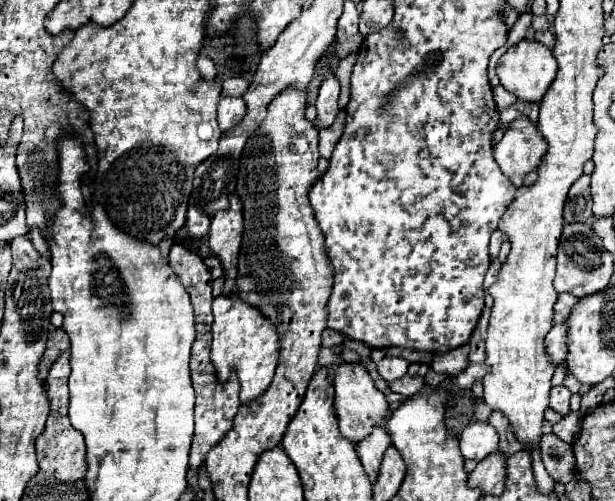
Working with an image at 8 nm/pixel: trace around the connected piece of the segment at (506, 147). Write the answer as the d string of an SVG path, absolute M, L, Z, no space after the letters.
M519 115L507 125L503 139L493 147L493 155L503 175L511 179L515 187L523 185L523 177L535 171L547 151L547 141L535 127L535 123Z

